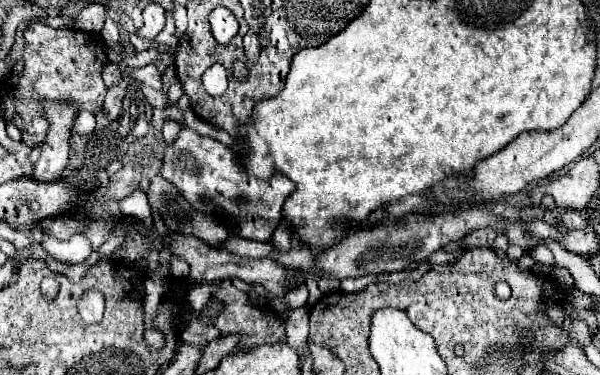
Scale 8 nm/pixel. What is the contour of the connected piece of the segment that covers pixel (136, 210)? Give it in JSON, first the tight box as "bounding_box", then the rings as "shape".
{"bounding_box":[120,191,154,229],"shape":[[[134,191],[132,195],[128,195],[126,199],[122,199],[120,205],[120,211],[124,215],[134,215],[138,219],[144,221],[144,227],[146,229],[154,229],[154,223],[152,223],[152,215],[150,215],[150,205],[148,205],[148,199],[146,199],[146,193],[144,191]]]}

